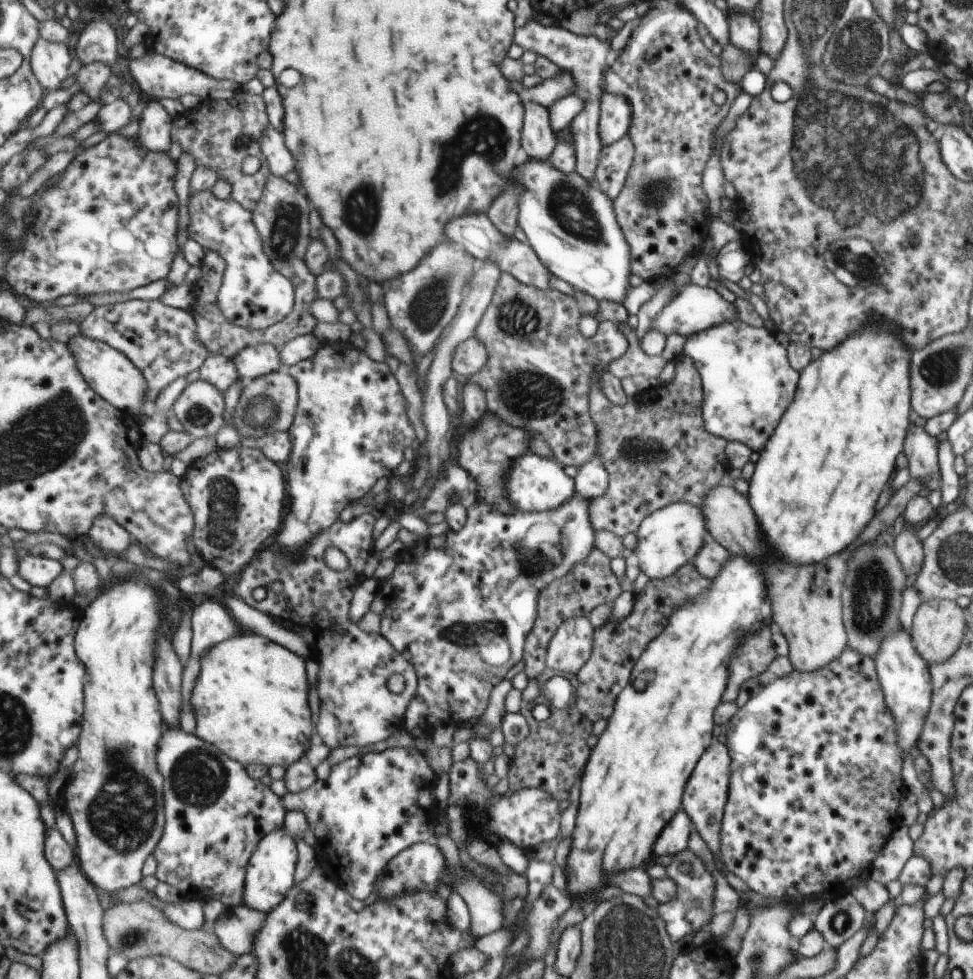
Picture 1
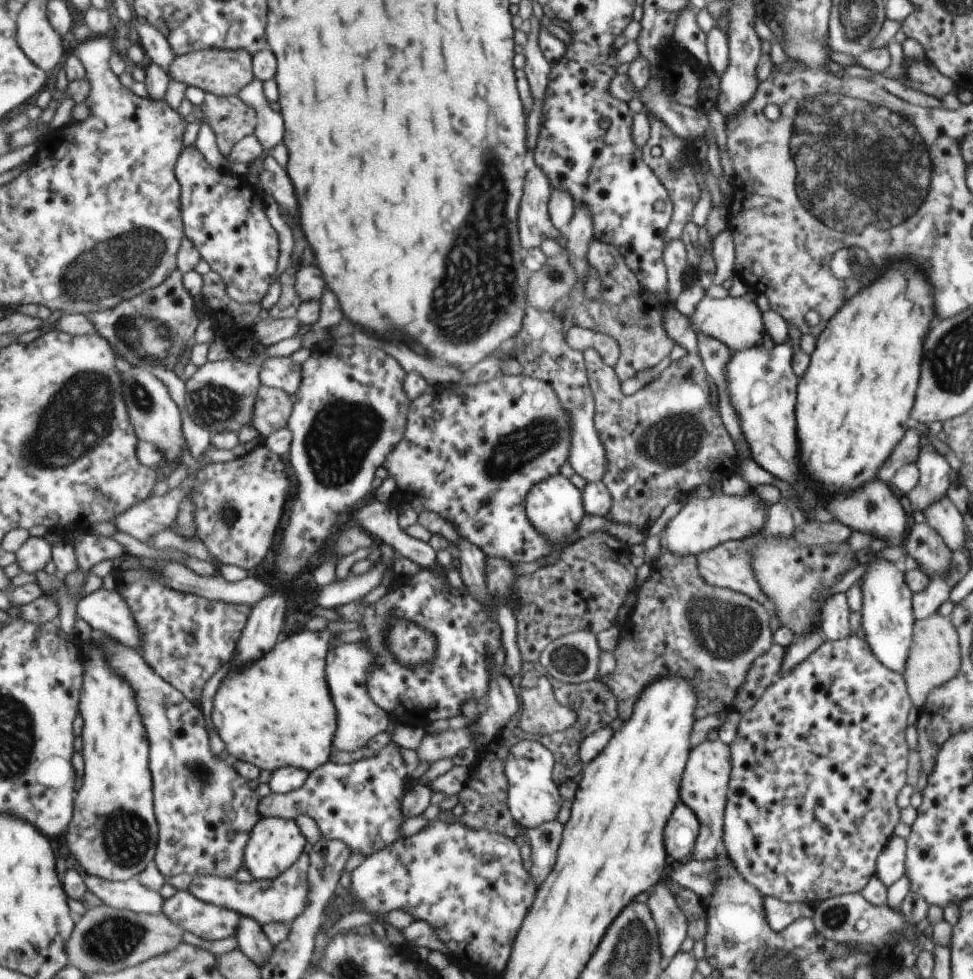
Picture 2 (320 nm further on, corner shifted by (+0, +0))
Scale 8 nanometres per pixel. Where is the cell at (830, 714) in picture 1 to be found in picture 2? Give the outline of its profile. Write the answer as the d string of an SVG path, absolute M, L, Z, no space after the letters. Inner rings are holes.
M851 635L834 641L824 641L805 661L790 673L772 682L759 700L740 715L737 734L729 745L732 754L732 773L729 774L727 804L723 812L723 846L726 856L738 873L752 884L763 898L773 897L786 903L803 903L813 906L821 900L847 893L857 893L866 886L865 878L873 874L875 856L877 856L887 838L893 834L897 824L899 809L896 794L905 784L905 764L907 764L907 744L903 740L907 710L911 708L905 694L905 679L898 672L883 666L870 650L869 644L857 635Z

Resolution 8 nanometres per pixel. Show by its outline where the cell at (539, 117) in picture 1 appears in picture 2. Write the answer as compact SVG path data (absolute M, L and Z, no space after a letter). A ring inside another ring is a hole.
M530 166L525 174L518 212L519 242L524 249L539 247L543 239L556 240L561 234L548 217L550 192L547 177L535 166Z

